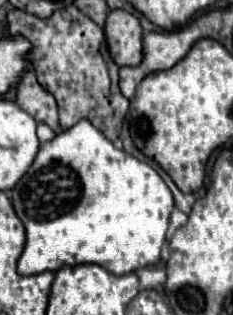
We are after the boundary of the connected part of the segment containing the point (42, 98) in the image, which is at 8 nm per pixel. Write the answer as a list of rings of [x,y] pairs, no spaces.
[[[29,68],[19,84],[19,92],[17,92],[17,104],[31,114],[37,122],[47,124],[49,128],[53,128],[55,132],[61,132],[59,128],[59,120],[57,120],[57,102],[53,98],[53,94],[41,90],[41,86],[37,84],[35,72],[33,68]]]

